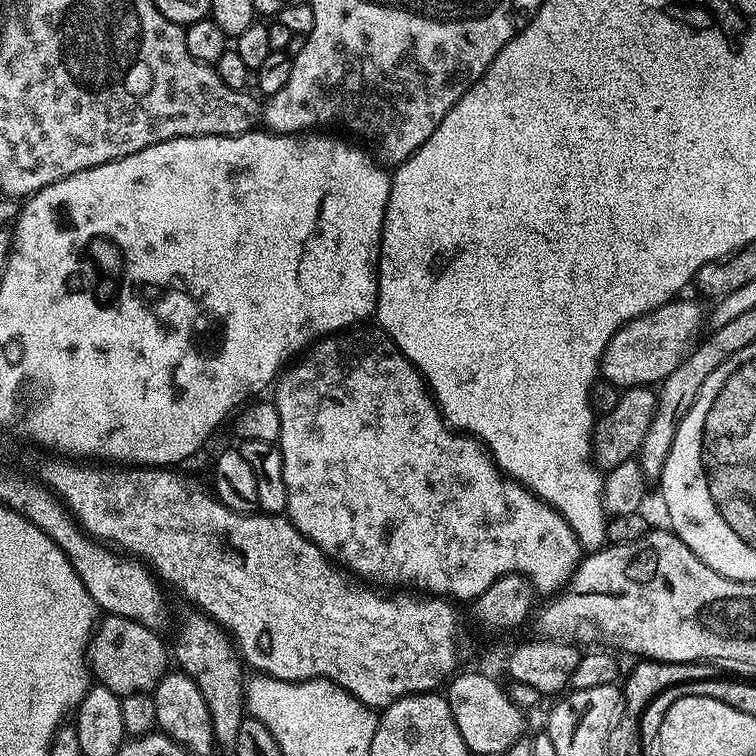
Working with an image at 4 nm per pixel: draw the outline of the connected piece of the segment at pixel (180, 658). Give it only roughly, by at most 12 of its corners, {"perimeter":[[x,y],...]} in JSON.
{"perimeter":[[215,620],[189,622],[174,660],[202,690],[216,744],[246,718],[245,665]]}

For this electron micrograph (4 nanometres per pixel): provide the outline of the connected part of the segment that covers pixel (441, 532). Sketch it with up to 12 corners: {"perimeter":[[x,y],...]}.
{"perimeter":[[383,328],[279,377],[287,519],[376,586],[563,588],[568,523]]}

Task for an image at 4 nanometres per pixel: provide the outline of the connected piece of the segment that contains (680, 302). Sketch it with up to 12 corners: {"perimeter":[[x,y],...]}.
{"perimeter":[[677,298],[628,321],[600,370],[618,389],[659,385],[692,353],[706,312]]}

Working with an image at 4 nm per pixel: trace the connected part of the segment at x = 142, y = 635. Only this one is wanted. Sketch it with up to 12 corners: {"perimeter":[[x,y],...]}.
{"perimeter":[[105,615],[86,657],[121,698],[151,693],[170,668],[161,637]]}

